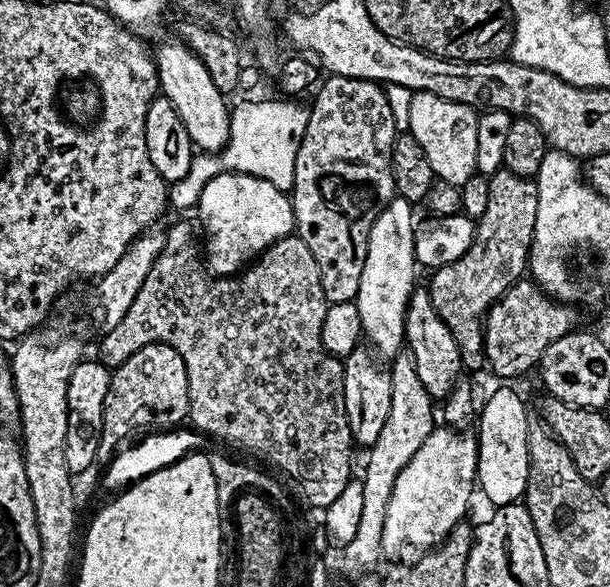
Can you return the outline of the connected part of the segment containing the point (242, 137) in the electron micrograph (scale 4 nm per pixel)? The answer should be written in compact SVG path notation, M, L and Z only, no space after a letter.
M258 99L255 103L242 103L230 112L230 136L225 147L217 153L198 153L195 154L192 165L188 165L188 173L180 181L169 184L168 203L171 208L175 207L178 211L186 211L195 206L208 181L212 177L223 173L233 173L235 175L254 175L258 179L268 181L276 185L276 189L290 193L294 189L294 170L296 169L296 153L300 149L300 141L306 132L308 125L309 110L296 103L298 101L286 101L281 103L278 99Z

